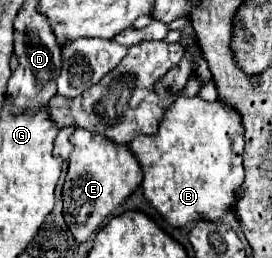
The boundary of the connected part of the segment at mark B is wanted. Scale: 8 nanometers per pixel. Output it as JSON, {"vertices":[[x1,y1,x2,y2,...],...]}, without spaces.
{"vertices":[[199,94,193,98,179,96,173,106,167,110,159,124,159,132,151,136,135,136,131,140,131,152,137,156,143,168,143,194,145,198,159,210,159,214,173,226,185,226,197,220,217,222,223,218,233,206,235,196,239,194,239,186,243,184,243,122,239,112,231,106,223,104,223,100,207,102]]}

